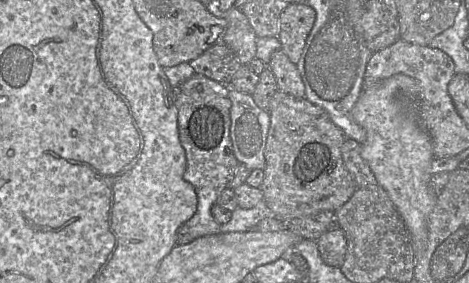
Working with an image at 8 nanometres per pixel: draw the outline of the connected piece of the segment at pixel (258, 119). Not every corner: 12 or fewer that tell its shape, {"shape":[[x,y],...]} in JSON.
{"shape":[[229,87],[230,138],[239,163],[265,168],[269,112]]}

